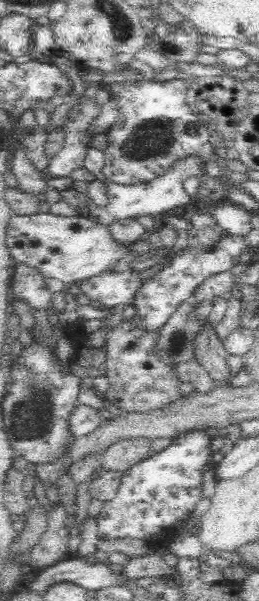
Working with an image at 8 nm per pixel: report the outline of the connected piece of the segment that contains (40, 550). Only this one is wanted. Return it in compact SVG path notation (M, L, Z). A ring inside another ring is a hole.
M62 506L56 507L48 513L47 529L38 541L37 546L30 550L32 567L50 568L62 561L68 552L67 543L70 541L70 533L65 528L68 515Z

